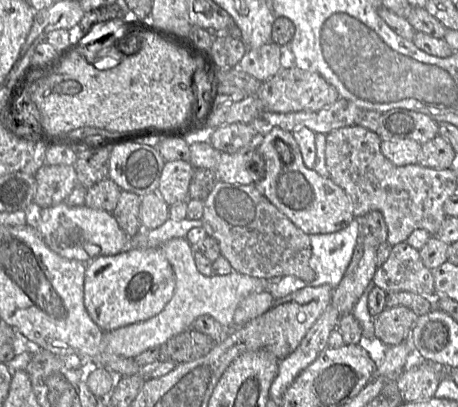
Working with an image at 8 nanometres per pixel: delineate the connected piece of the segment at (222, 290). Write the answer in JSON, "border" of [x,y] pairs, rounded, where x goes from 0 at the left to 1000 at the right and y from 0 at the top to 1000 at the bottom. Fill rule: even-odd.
{"border":[[[378,585],[358,597],[349,609],[371,646],[382,676],[384,698],[378,727],[354,764],[334,779],[314,789],[279,796],[249,811],[227,813],[223,833],[231,835],[231,862],[238,862],[245,870],[275,880],[293,880],[308,865],[332,853],[347,853],[373,828],[417,806],[421,789],[439,774],[461,776],[491,806],[511,801],[509,776],[522,742],[548,720],[585,715],[585,686],[548,681],[515,666],[507,666],[493,676],[463,673],[461,678],[448,678],[439,673],[430,663],[424,641],[426,607],[421,607],[406,585]]]}

